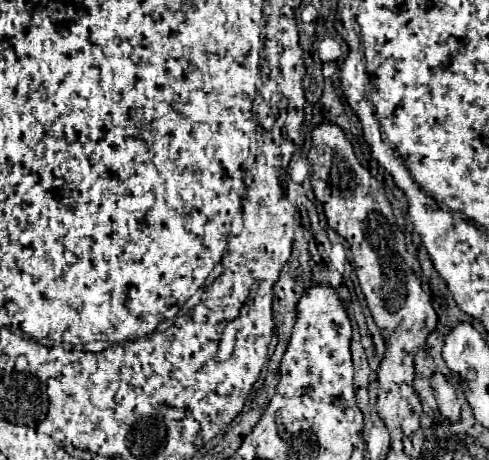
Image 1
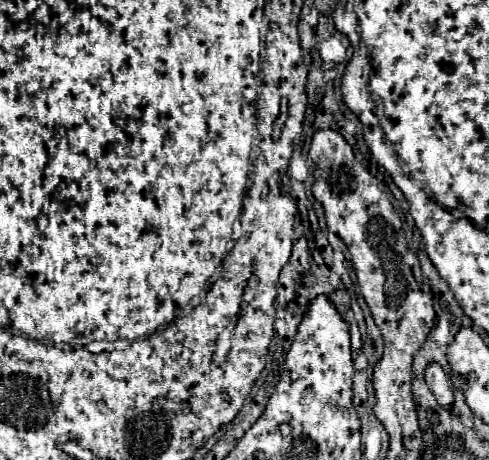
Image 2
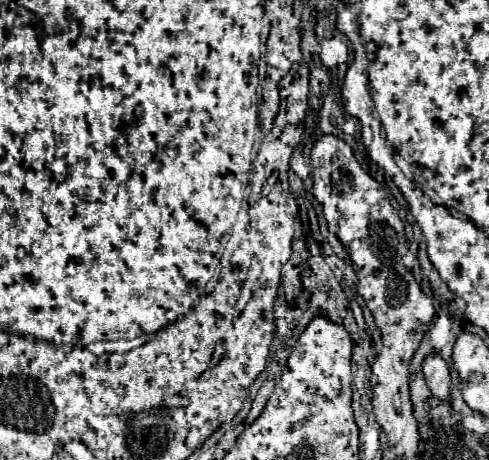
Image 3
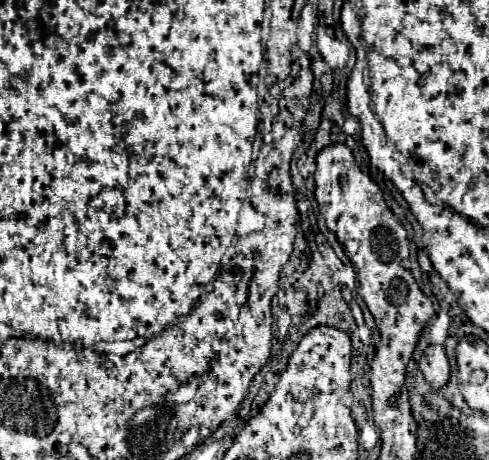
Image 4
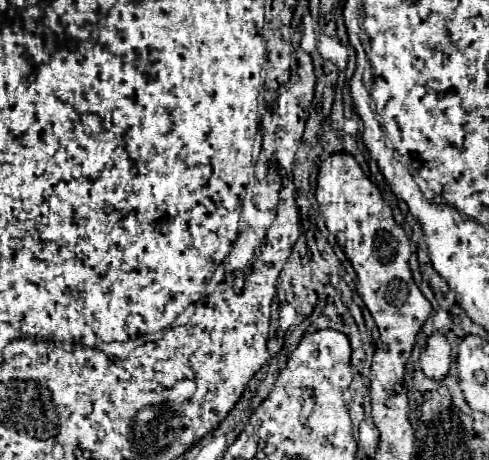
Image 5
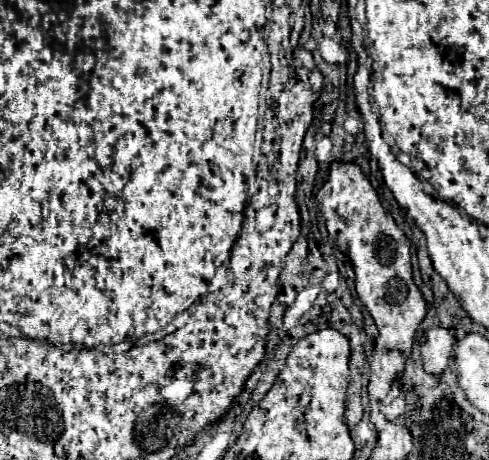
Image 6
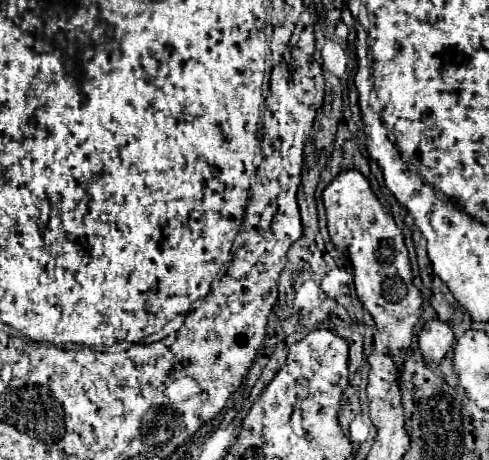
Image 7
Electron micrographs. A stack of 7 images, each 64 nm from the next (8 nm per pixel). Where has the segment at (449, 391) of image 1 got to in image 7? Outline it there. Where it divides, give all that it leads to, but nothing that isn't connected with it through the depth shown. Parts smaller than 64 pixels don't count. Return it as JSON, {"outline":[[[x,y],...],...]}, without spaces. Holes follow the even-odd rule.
{"outline":[[[432,318],[420,330],[418,340],[420,340],[420,350],[424,360],[432,360],[438,364],[446,356],[446,352],[452,348],[454,332],[448,326],[448,322],[440,318]]]}

